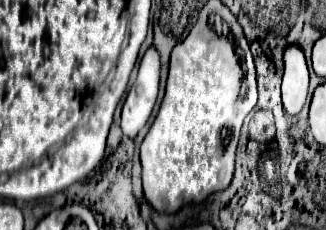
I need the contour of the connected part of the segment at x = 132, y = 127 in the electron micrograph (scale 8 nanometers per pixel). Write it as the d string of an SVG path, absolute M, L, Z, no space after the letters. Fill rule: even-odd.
M150 46L140 62L136 84L130 88L122 106L122 132L134 138L148 122L160 88L160 54Z

